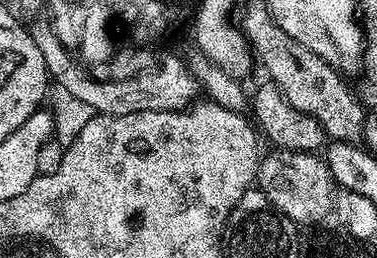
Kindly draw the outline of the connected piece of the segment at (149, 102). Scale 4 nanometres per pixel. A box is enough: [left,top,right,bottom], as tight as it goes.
[30,27,196,117]

